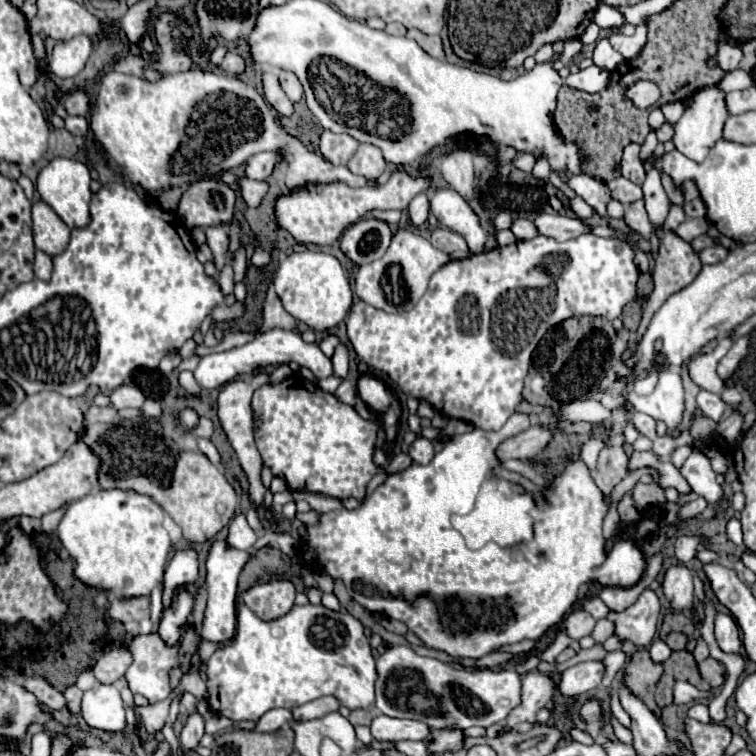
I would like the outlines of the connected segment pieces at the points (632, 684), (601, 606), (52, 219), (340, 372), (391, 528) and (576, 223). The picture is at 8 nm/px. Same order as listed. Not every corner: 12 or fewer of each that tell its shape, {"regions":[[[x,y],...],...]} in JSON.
{"regions":[[[648,650],[630,656],[624,686],[660,718],[654,688],[662,664]],[[600,598],[582,602],[582,608],[590,612],[596,620],[608,614]],[[46,202],[32,204],[36,250],[62,254],[70,228]],[[344,344],[336,348],[332,366],[334,376],[346,378],[348,350]],[[500,430],[452,436],[306,526],[312,570],[428,648],[480,658],[562,622],[606,560],[578,454],[534,540],[468,550]],[[542,214],[540,234],[558,242],[592,232],[584,220]]]}

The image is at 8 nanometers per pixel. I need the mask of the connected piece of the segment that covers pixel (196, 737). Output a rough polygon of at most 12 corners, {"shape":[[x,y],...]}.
{"shape":[[190,714],[182,734],[182,750],[194,750],[204,736],[204,720]]}

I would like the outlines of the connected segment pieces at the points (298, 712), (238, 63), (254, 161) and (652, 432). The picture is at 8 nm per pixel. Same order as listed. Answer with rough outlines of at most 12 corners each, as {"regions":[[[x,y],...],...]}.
{"regions":[[[332,696],[296,706],[292,718],[296,722],[316,720],[340,708]],[[234,52],[224,56],[220,68],[228,74],[242,74],[244,60]],[[274,152],[248,160],[246,176],[266,180],[278,160]],[[634,414],[640,434],[656,436],[656,420],[648,414]]]}

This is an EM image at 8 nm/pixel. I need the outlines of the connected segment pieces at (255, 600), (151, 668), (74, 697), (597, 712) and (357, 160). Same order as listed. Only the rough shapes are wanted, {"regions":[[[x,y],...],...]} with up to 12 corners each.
{"regions":[[[288,580],[252,586],[242,602],[260,618],[276,620],[294,606]],[[158,632],[130,640],[124,678],[148,704],[168,698],[180,642]],[[76,686],[64,690],[70,714],[80,714],[82,690]],[[588,700],[582,706],[590,732],[600,732],[602,710],[598,702]],[[360,144],[350,172],[374,182],[386,170],[378,146]]]}

